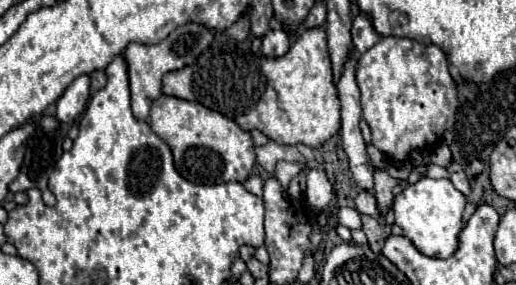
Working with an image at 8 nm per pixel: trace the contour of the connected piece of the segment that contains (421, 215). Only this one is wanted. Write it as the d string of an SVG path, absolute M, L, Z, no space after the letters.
M423 176L419 182L407 186L401 194L395 196L395 224L403 230L403 236L409 238L421 254L433 258L449 258L457 250L457 234L463 228L461 214L465 204L465 196L447 178L433 180Z

